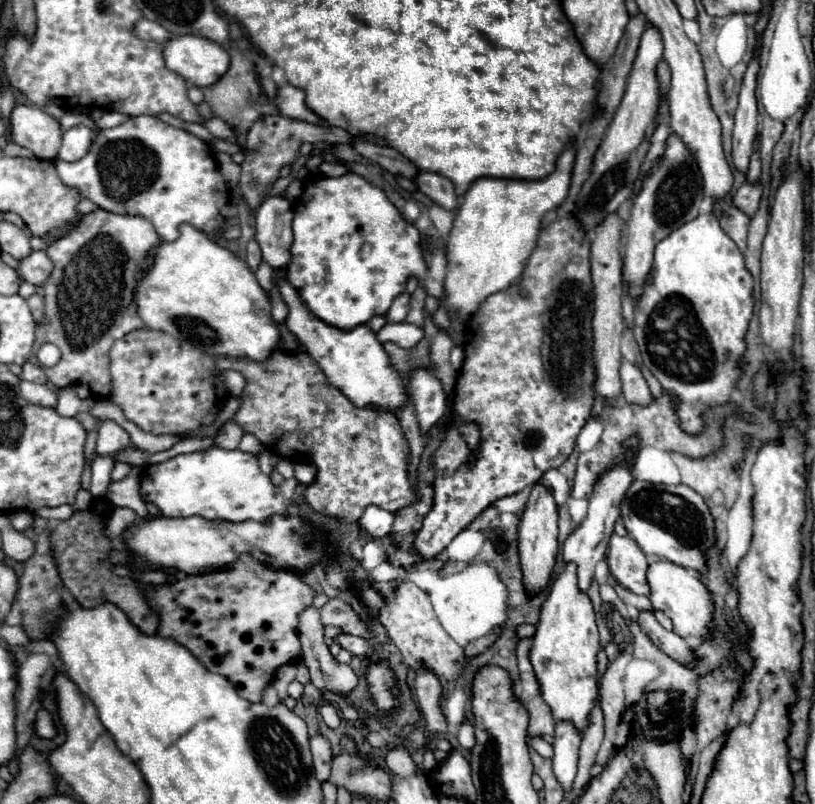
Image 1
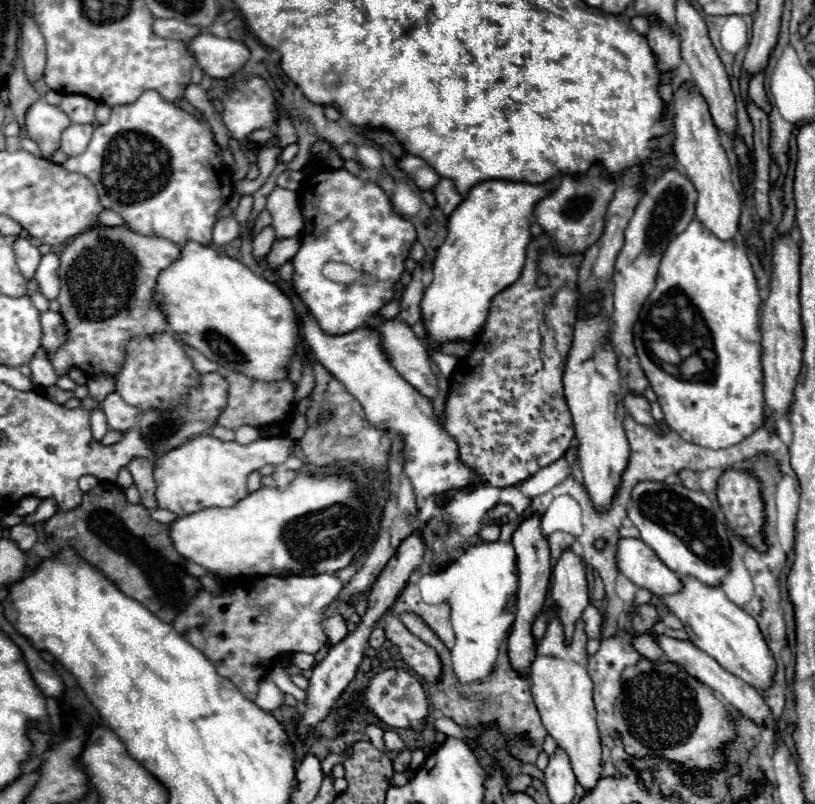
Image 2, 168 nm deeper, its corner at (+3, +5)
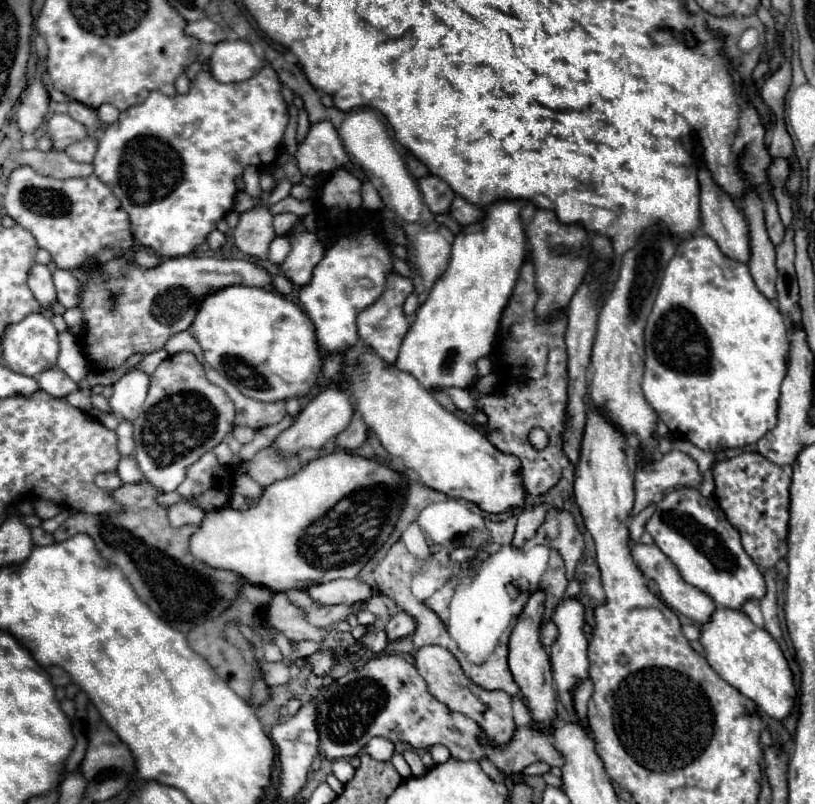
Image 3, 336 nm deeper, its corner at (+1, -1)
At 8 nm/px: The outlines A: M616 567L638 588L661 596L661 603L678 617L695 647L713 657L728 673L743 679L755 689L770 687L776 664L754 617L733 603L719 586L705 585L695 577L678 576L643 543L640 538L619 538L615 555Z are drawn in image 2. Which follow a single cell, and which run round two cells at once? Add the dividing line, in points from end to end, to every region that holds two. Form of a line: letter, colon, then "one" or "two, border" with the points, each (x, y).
A: two, border (679, 576), (681, 587), (676, 592), (661, 596)

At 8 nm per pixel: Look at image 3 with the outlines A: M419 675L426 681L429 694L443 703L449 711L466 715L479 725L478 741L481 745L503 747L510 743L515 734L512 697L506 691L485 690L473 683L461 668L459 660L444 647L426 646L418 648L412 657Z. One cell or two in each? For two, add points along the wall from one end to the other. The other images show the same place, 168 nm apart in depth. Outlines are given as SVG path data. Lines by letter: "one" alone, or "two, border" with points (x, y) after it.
A: one

